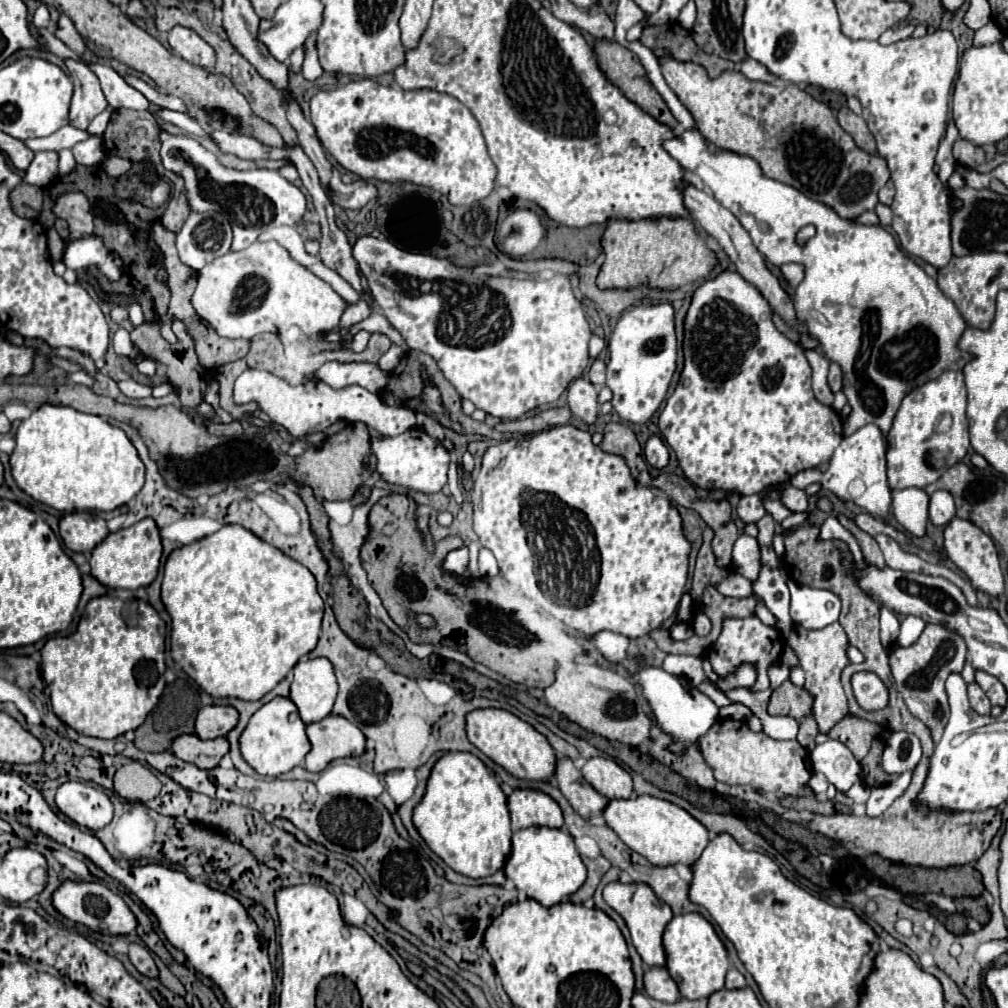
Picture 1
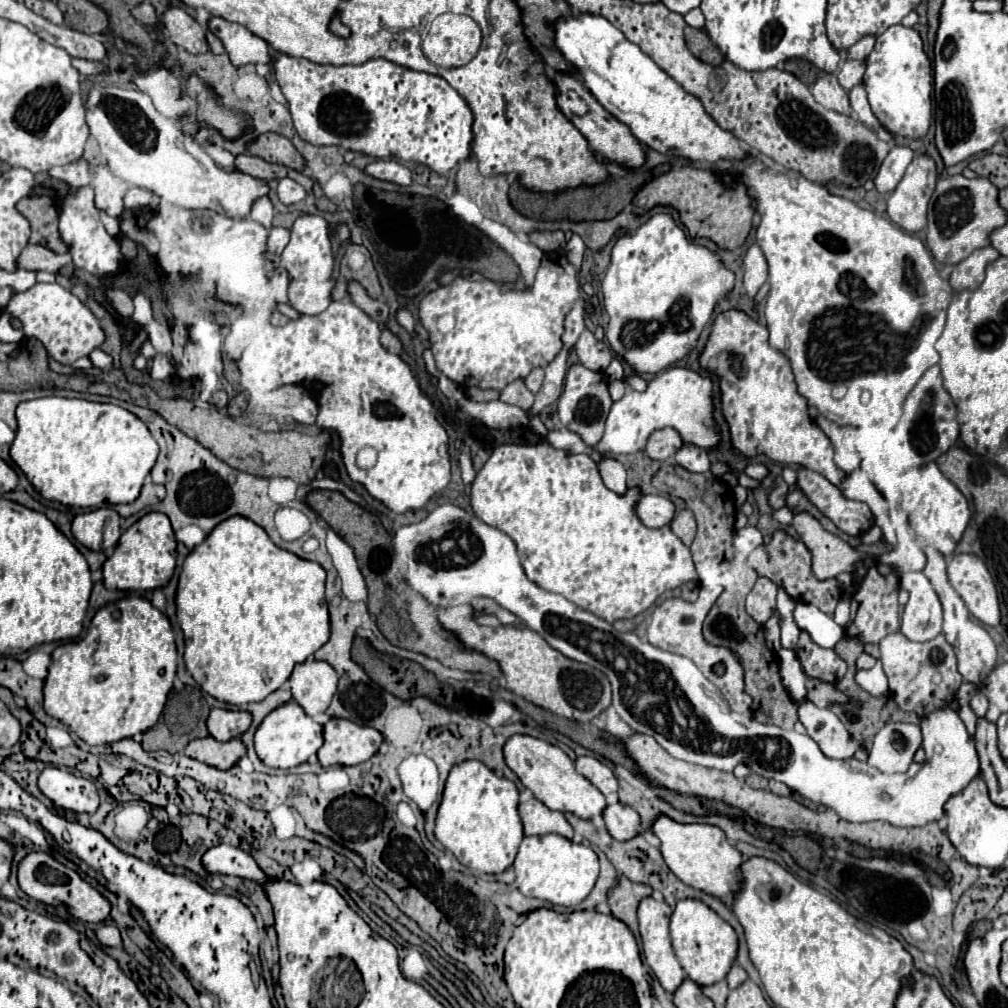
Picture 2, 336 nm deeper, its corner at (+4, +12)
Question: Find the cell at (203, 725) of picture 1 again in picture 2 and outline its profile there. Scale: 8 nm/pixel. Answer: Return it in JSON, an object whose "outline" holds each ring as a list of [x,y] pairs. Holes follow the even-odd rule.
{"outline":[[[213,708],[207,718],[207,730],[219,742],[227,742],[231,738],[241,736],[249,728],[249,724],[251,724],[251,714],[245,710]]]}

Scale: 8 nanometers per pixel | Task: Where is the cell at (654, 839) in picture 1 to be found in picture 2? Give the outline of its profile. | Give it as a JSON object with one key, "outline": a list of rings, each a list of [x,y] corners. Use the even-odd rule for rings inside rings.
{"outline":[[[659,814],[657,820],[651,826],[651,832],[661,840],[661,854],[669,870],[683,880],[687,886],[709,892],[717,898],[729,898],[733,896],[741,882],[739,882],[739,866],[743,862],[743,856],[739,850],[735,850],[727,838],[725,832],[719,826],[713,824],[681,824],[669,818],[667,814]]]}

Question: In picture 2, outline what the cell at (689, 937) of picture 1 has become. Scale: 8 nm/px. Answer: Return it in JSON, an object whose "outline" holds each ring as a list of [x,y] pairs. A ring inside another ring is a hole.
{"outline":[[[693,898],[679,900],[673,910],[671,944],[681,968],[697,986],[709,986],[723,980],[737,956],[735,930],[723,918],[719,918],[707,904]]]}

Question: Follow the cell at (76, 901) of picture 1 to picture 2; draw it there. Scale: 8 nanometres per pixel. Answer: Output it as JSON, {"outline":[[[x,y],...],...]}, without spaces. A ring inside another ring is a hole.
{"outline":[[[31,852],[23,858],[23,862],[19,864],[19,870],[17,870],[17,878],[19,878],[19,886],[21,890],[35,898],[37,902],[43,902],[43,904],[63,904],[69,908],[69,914],[83,920],[83,922],[103,922],[109,912],[111,912],[111,904],[109,900],[99,894],[89,882],[85,882],[75,870],[59,864],[55,858],[51,858],[49,854],[45,852]]]}

